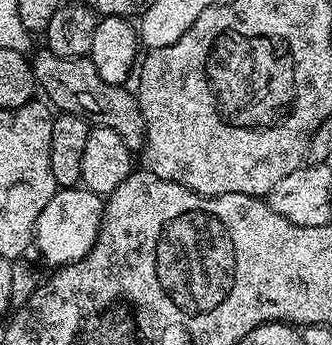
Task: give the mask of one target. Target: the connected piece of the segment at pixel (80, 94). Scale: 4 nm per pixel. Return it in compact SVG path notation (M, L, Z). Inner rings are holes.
M48 49L35 50L32 55L35 84L47 95L45 98L59 112L78 115L95 127L113 129L120 133L124 143L132 153L138 153L146 145L146 121L137 98L126 90L125 86L108 85L100 73L96 73L96 65L88 57L80 59L61 59Z

